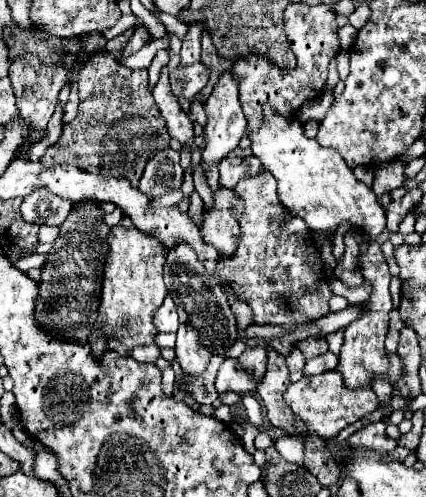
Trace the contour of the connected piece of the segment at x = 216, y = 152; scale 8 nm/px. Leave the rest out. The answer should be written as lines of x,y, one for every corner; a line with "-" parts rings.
224,73
220,77
220,81
214,85
214,91
212,95
208,97
208,101
204,103
204,109
206,109
206,115
208,115
208,121
204,125
204,143
206,147
202,149
202,161
200,161
200,167
202,167
202,173
204,177
208,175
208,167
212,165
220,165
222,159
234,151
240,143
240,139
244,137
246,133
246,117
242,113
242,107
240,107
240,101
238,101
238,85
236,81
232,79
232,73

